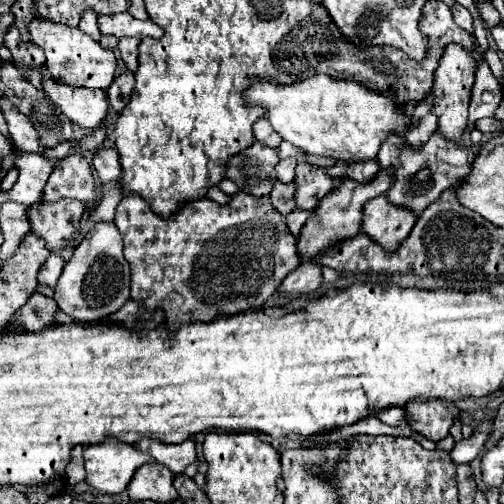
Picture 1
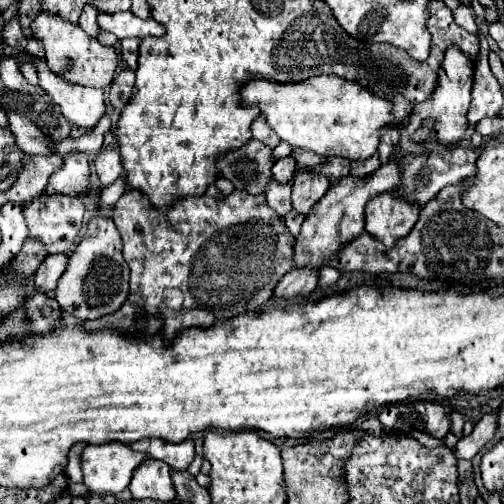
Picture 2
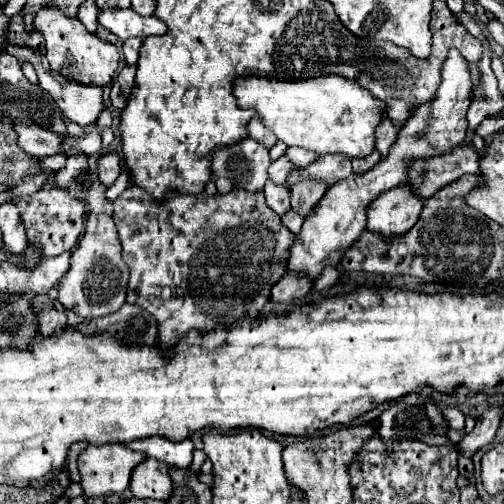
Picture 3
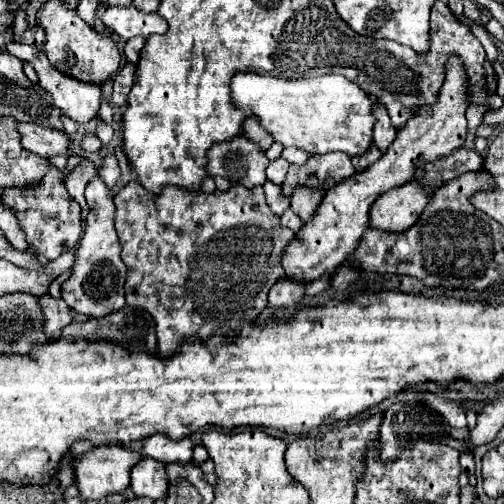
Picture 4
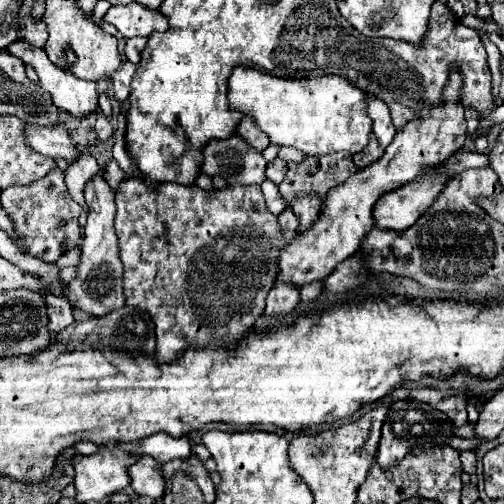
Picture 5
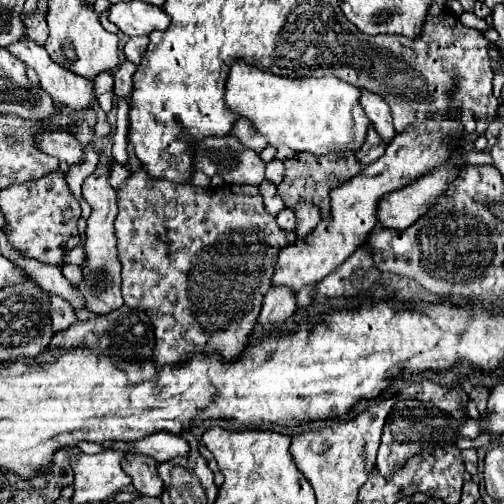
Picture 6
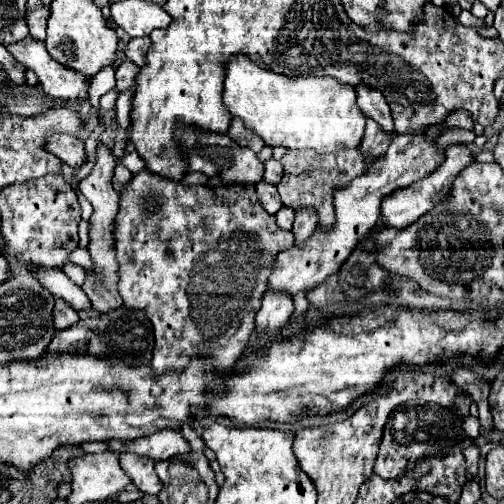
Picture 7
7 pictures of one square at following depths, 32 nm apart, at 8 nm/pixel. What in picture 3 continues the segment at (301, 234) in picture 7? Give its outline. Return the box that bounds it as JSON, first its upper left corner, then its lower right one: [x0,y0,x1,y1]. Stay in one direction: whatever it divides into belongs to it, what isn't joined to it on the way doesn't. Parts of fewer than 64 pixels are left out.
[292,180,328,216]

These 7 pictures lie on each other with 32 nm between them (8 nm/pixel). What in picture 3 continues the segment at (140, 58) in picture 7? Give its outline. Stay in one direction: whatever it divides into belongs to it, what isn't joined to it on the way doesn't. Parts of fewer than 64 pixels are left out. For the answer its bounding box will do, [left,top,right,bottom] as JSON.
[122,38,142,66]

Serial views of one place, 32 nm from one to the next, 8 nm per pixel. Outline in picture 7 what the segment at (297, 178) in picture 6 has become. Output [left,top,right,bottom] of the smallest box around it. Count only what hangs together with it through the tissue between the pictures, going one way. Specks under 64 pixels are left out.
[278,150,370,226]

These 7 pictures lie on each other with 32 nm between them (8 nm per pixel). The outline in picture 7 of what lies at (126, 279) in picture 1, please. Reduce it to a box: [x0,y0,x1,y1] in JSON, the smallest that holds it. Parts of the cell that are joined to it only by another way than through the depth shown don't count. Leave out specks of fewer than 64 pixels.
[79,146,122,314]

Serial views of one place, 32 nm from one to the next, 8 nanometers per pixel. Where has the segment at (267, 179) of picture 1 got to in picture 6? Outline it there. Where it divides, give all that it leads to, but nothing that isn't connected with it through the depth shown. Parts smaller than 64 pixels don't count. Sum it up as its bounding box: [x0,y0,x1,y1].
[196,136,264,186]

